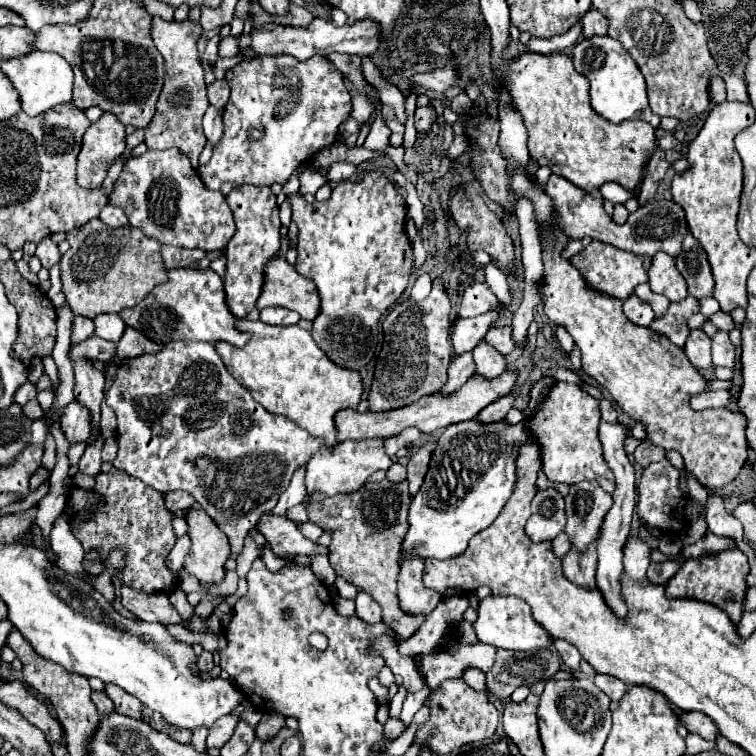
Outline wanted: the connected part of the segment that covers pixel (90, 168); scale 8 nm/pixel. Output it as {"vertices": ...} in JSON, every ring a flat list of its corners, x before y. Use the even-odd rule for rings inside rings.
{"vertices":[[104,112,102,118,84,132,82,150,78,154,76,182,82,188,100,188,110,166,122,156,124,142,124,124,114,116]]}

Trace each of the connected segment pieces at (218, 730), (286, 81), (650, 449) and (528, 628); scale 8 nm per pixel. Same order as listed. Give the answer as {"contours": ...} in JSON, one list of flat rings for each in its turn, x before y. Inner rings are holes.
{"contours":[[[230,714,224,716,224,718,218,718,218,720,212,724,212,728,208,730,206,750,208,750,208,748,222,748,222,746,230,740,230,736,232,736,238,720,240,720,238,716,230,716]],[[320,54,308,58,306,62,298,62,296,58,286,58,286,62,290,64,280,64,280,56,256,56,252,60,240,62,226,72,226,80,232,92,224,108,224,134,214,146,210,162,198,168,202,182,222,186,210,190,218,190,228,196,228,192,242,184,286,184,296,166,308,162,308,158,338,140,338,128,350,116,352,110,350,94,342,82,342,74,326,56]],[[642,442,642,444,636,448,636,452,634,452,634,458,636,458,636,462,638,462,638,464,642,464,642,466,648,466,650,462,658,462,658,460,662,460,662,458,664,458,664,450,656,448,654,444,650,446,650,444]],[[486,596,478,602,478,618,474,622,474,630,480,642,492,644,496,648,506,648,506,650,538,650,538,648,548,648,552,642,548,640,548,632,534,622,530,614,530,606,516,598,516,596]]]}

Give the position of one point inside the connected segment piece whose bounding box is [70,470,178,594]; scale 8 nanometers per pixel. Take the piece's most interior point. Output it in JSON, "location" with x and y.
{"location":[132,515]}

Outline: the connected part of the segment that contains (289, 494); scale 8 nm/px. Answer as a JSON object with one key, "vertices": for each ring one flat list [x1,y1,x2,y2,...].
{"vertices":[[306,466,298,468,294,474,292,474,292,480,290,480,290,486,286,488,286,492,280,496,278,500,278,506,274,506,274,514,280,514,284,516,288,508,292,508,294,504,302,504,304,498,306,498,306,486,304,486,304,470]]}

